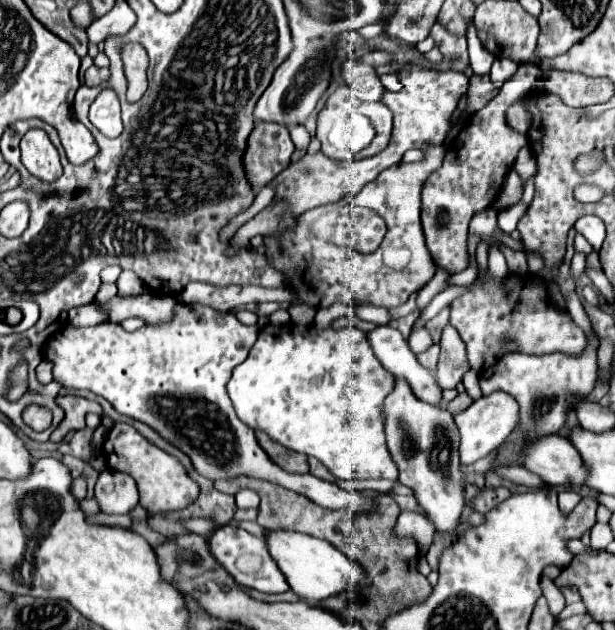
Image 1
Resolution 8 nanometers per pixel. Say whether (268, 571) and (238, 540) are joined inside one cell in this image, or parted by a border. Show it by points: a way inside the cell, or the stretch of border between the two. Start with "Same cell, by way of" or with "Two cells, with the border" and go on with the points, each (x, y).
Same cell, by way of (266, 560)

